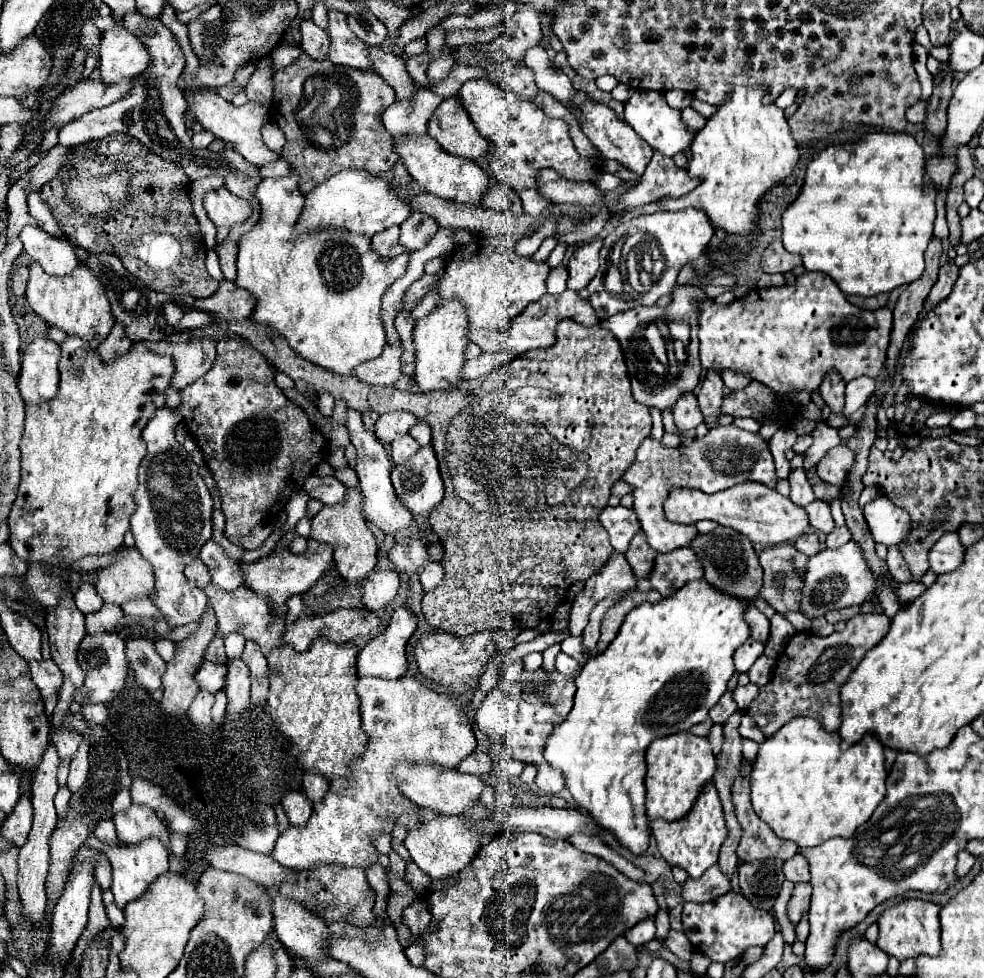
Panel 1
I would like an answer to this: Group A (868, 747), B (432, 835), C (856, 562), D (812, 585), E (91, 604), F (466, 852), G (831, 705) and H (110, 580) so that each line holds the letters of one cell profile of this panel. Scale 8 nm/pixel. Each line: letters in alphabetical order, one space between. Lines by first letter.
A
B F
C D
E
G
H

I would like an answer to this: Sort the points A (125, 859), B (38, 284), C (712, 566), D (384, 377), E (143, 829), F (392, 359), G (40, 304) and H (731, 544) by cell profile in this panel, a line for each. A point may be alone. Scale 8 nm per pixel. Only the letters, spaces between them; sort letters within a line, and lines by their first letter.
A
B G
C H
D F
E

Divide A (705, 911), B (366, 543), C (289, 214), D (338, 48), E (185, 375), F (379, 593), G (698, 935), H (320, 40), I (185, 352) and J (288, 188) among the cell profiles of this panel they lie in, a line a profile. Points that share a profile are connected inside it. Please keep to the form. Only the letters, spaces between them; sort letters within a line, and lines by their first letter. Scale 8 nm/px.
A G
B
C J
D
E I
F
H

